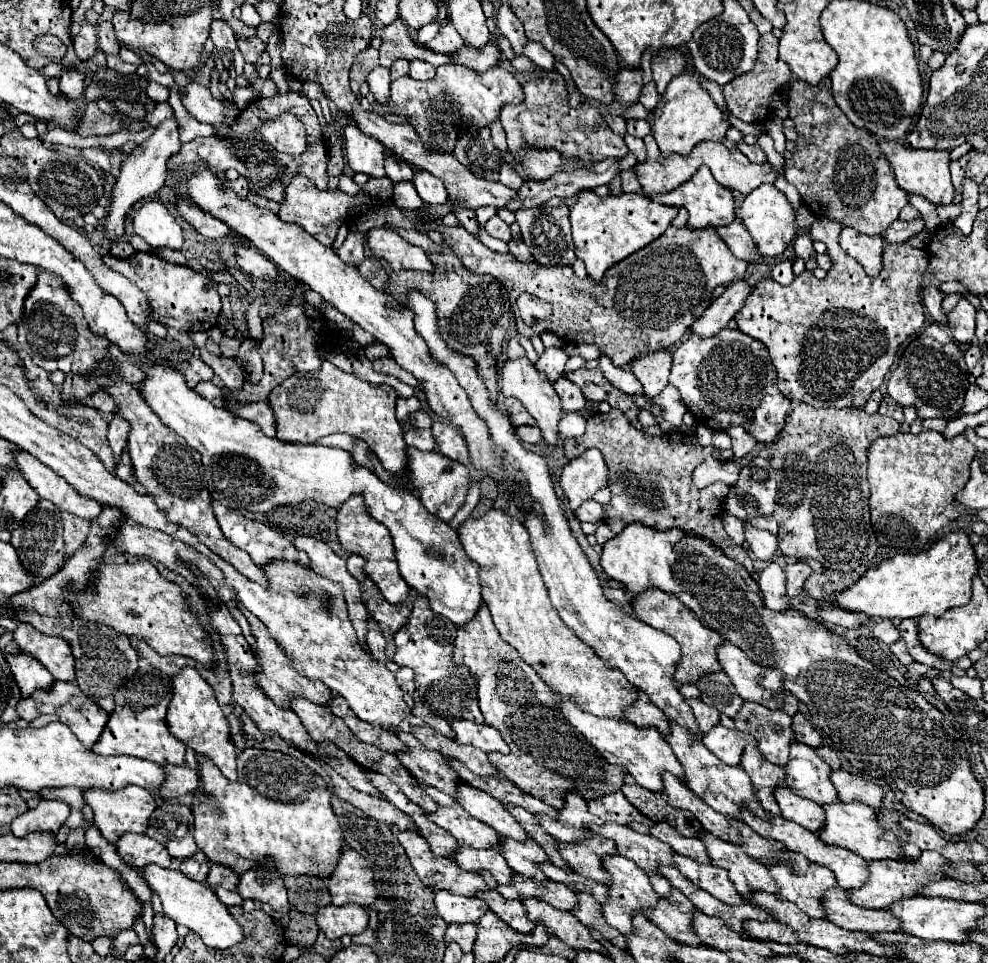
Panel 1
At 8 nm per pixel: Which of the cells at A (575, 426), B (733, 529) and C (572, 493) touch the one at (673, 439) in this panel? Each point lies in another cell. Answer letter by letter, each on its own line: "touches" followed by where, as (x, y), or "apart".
A: touches (579, 435)
B: touches (726, 532)
C: touches (603, 458)

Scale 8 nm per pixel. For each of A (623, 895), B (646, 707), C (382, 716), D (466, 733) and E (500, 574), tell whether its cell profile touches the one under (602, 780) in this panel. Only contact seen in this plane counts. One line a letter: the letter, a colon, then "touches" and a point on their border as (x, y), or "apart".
A: apart
B: apart
C: touches (495, 766)
D: touches (500, 737)
E: touches (518, 653)

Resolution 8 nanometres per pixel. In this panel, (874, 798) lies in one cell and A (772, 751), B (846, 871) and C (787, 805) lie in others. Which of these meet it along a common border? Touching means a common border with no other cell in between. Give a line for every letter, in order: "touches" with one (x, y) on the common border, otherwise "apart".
A: apart
B: apart
C: apart

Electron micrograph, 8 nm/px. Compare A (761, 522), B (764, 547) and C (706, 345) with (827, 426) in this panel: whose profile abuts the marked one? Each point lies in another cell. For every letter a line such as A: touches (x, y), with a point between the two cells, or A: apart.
A: touches (776, 523)
B: touches (777, 544)
C: touches (780, 432)

